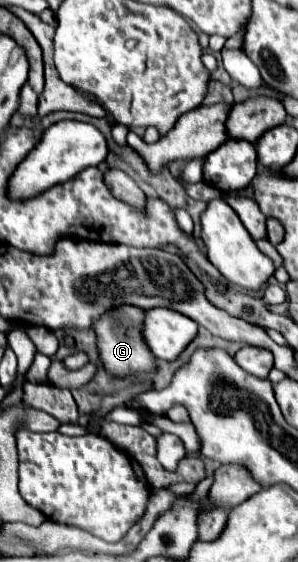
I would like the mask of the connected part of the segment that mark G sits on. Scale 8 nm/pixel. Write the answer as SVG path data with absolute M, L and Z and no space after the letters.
M114 307L114 309L106 311L98 321L94 321L94 331L98 335L100 357L102 357L102 363L108 369L110 375L122 377L122 375L136 373L136 371L148 373L148 371L156 369L154 355L144 345L142 335L140 335L142 317L144 317L144 311L138 309L138 307Z

